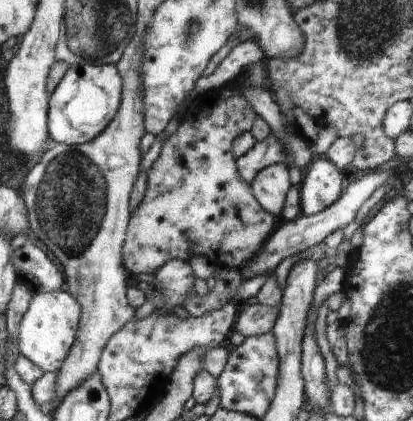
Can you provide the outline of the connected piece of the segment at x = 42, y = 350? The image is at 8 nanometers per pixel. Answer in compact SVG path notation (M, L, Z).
M60 289L34 294L20 320L17 333L19 353L31 359L43 373L58 372L74 343L80 316L80 304L69 291Z

